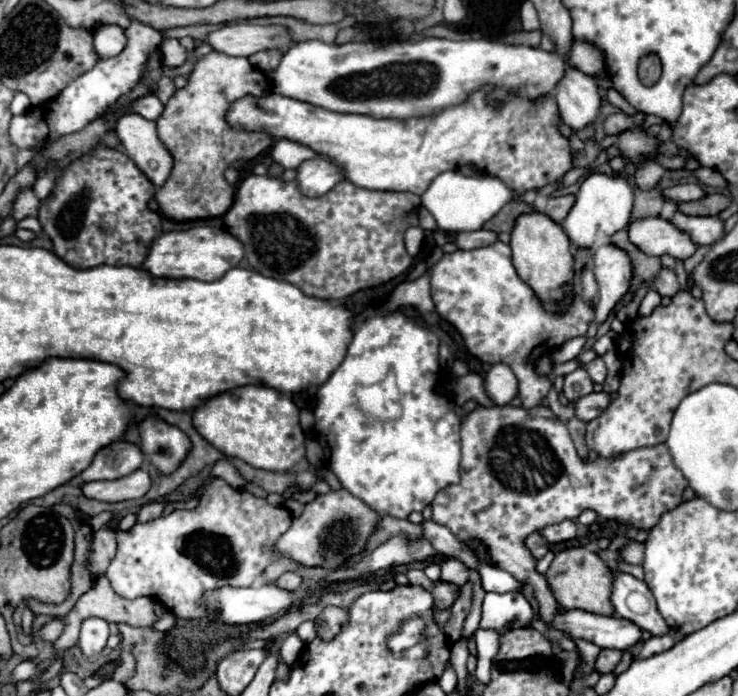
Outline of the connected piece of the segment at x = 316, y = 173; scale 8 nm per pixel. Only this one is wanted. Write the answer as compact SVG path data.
M319 155L315 159L303 161L297 167L295 179L297 179L297 187L303 195L321 197L343 179L343 173L335 163L331 163L323 155Z

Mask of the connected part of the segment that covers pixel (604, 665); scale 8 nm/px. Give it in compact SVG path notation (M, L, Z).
M601 649L597 663L595 663L595 671L599 673L611 673L615 669L615 665L621 661L621 651L619 649Z

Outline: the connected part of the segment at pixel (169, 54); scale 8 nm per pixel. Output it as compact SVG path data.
M165 39L161 45L161 55L163 55L163 63L169 67L177 67L181 65L191 53L185 51L177 39Z

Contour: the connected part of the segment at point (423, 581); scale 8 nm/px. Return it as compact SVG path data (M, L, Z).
M411 569L411 571L407 571L407 577L409 577L411 585L421 585L427 591L431 591L433 585L435 585L431 579L427 579L427 575L423 573L423 569Z

